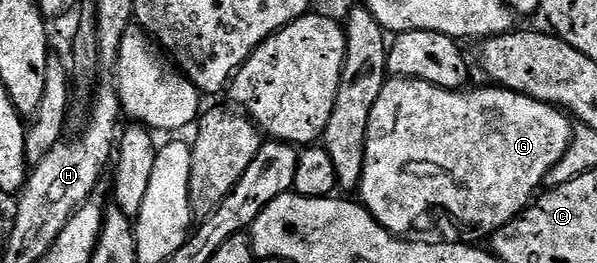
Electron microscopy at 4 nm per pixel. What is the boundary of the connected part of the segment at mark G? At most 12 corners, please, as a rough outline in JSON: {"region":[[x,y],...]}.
{"region":[[389,78],[358,200],[480,242],[572,145],[561,109]]}

